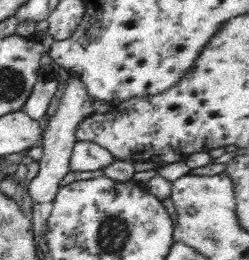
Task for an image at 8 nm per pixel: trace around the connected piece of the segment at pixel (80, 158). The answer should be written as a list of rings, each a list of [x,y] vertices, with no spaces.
[[[76,141],[69,157],[69,171],[87,171],[93,173],[104,169],[114,161],[107,149],[93,141]]]

